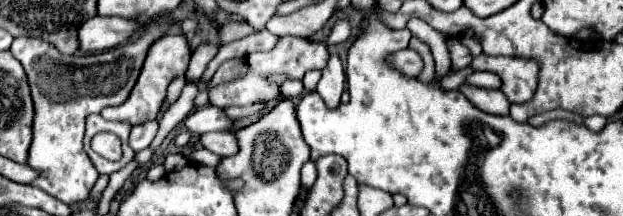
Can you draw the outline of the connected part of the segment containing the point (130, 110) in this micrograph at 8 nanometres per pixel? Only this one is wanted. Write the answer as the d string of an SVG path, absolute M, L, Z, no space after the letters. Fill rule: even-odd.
M164 35L164 37L160 37L158 41L154 41L154 43L150 45L148 53L146 53L146 61L144 61L144 65L142 65L140 77L138 77L138 81L136 81L136 85L134 85L130 97L128 97L122 105L118 105L118 107L106 107L104 113L102 113L102 117L108 119L108 121L126 121L126 123L130 123L132 127L156 119L160 105L162 105L162 101L166 99L166 89L168 89L170 81L172 81L176 75L180 75L180 73L186 71L188 61L190 61L190 53L192 53L192 51L190 51L190 47L188 47L184 35L172 35L172 37L170 37L170 35L168 35L168 37ZM136 99L140 99L140 109L136 109Z

